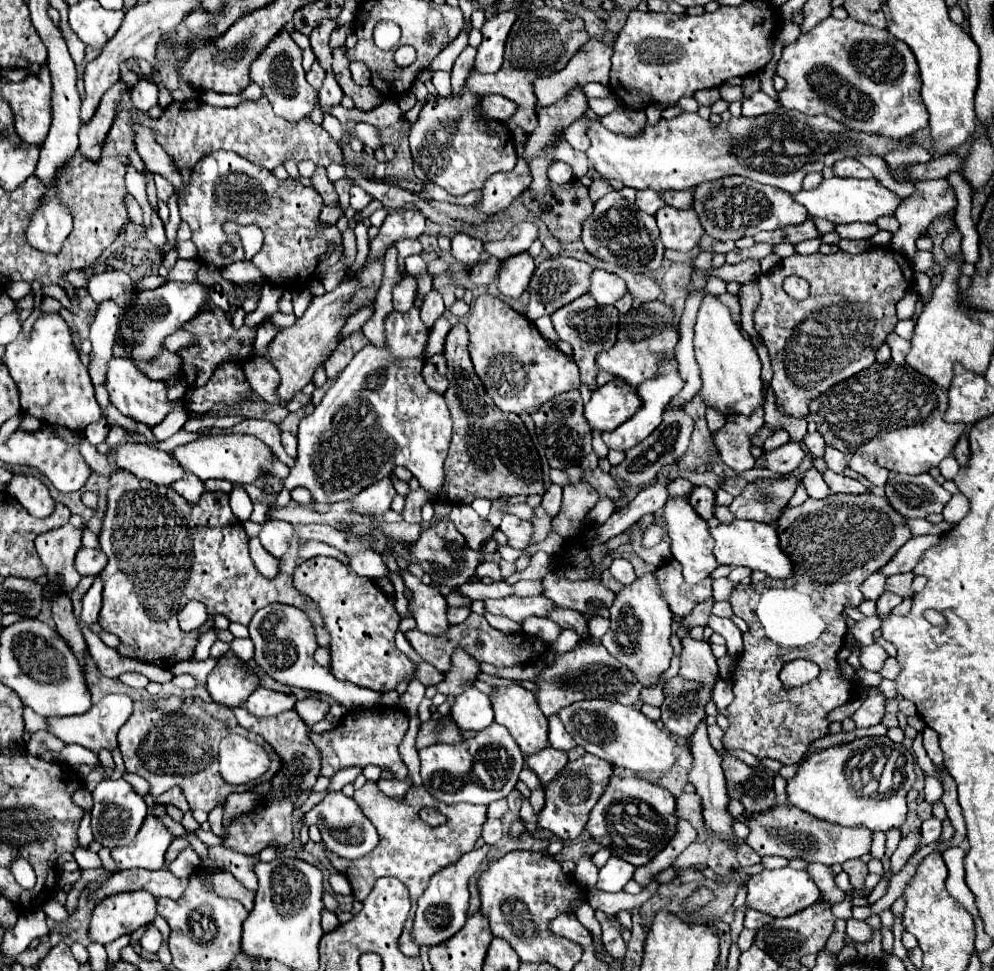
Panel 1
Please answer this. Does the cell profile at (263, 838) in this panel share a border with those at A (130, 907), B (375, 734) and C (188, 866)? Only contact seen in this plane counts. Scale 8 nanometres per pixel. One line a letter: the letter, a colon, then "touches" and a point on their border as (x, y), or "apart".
A: apart
B: touches (317, 749)
C: apart

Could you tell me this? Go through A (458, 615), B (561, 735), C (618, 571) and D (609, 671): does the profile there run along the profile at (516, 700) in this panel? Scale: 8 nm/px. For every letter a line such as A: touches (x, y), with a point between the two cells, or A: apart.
A: apart
B: touches (547, 732)
C: apart
D: touches (538, 707)

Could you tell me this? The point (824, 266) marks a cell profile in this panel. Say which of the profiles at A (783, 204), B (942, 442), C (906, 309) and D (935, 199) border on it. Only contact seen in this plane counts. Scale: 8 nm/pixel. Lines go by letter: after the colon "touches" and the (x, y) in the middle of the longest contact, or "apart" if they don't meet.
A: apart
B: touches (835, 384)
C: touches (898, 301)
D: touches (900, 252)

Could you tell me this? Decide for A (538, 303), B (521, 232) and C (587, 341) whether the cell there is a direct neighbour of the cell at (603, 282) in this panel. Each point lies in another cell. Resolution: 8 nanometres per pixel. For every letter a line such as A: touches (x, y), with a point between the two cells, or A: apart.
A: touches (590, 280)
B: apart
C: touches (598, 301)

